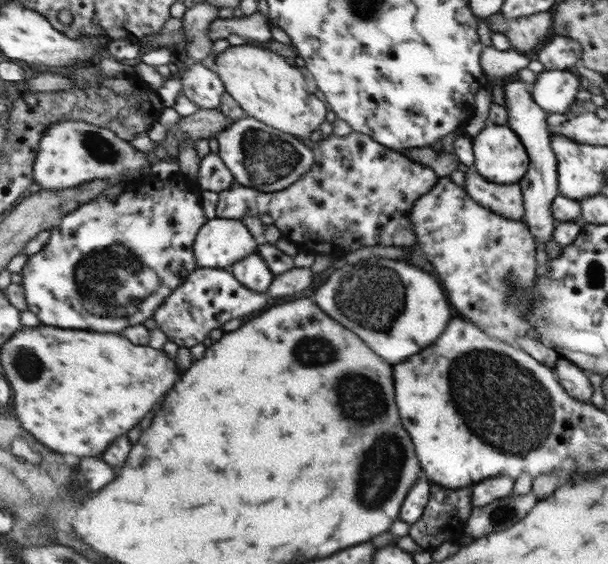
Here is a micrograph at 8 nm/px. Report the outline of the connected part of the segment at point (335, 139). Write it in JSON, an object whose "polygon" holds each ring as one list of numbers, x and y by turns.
{"polygon":[[354,131,342,137,331,133,324,139,317,138,310,149,315,165,283,190,265,193,243,187,234,180,229,188,218,192,215,217,241,220,243,214,268,214,281,237,295,244,299,251,324,254,334,259,367,246,416,246,408,215,418,198,438,182,432,169,409,160,401,151,387,148]]}

